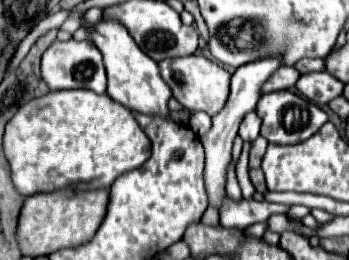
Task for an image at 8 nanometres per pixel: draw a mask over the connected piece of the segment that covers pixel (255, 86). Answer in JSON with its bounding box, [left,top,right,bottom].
[203,56,283,210]

